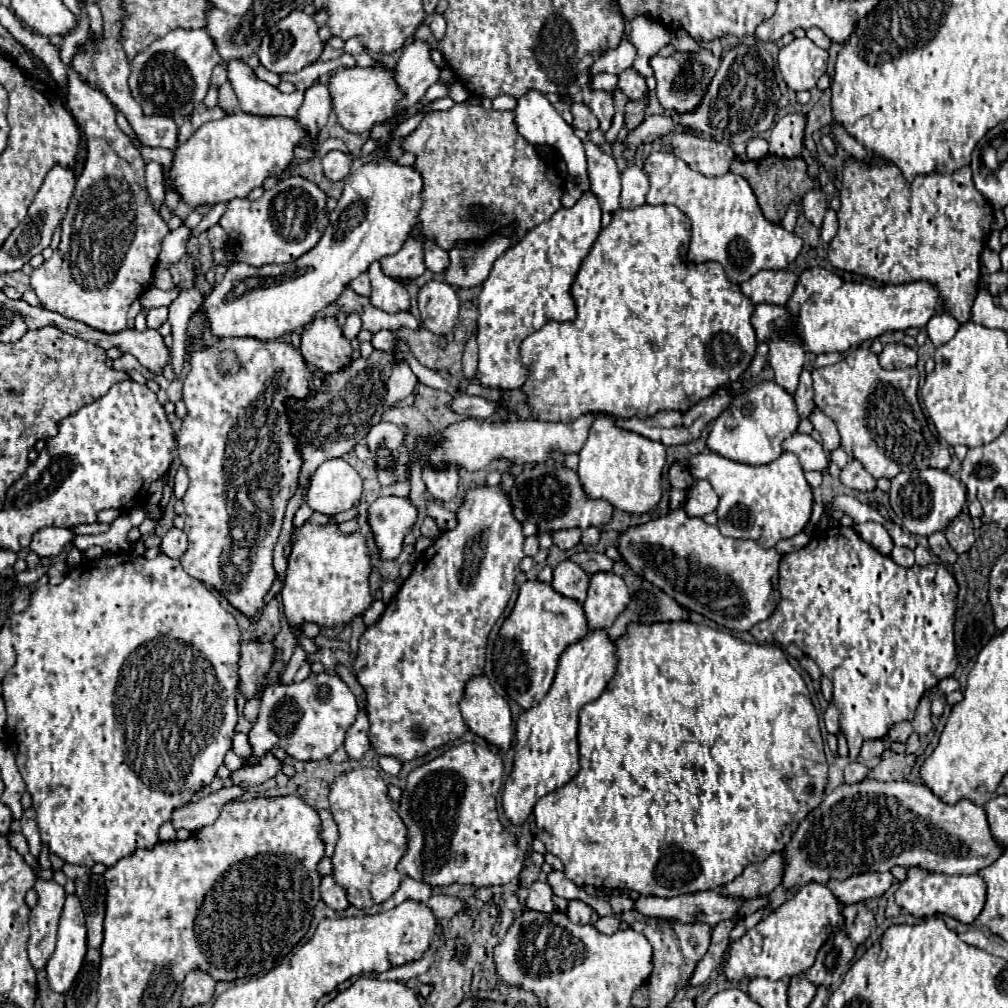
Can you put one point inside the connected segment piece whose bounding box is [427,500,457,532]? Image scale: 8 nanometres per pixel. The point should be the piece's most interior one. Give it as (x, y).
(445, 520)

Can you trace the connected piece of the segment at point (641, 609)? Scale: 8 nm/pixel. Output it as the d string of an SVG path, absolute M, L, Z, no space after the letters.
M643 580L641 588L631 598L631 604L619 614L615 624L609 628L609 636L617 640L621 634L625 634L629 622L655 624L655 622L679 622L679 620L689 620L689 612L675 598L661 592L647 580Z

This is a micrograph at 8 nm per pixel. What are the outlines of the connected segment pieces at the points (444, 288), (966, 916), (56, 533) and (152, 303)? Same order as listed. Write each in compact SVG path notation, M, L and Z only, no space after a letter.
M441 278L429 280L419 290L417 304L421 312L421 324L433 334L445 334L455 326L459 316L459 296L455 286L449 282Z
M913 866L907 868L907 878L895 892L895 902L917 918L945 914L963 924L971 924L985 906L985 882L981 876L947 876Z
M41 528L33 534L29 550L39 558L55 558L71 542L75 534L67 528Z
M175 286L173 290L159 290L159 288L149 288L143 296L141 296L141 304L149 310L149 308L157 308L157 306L169 306L177 296L179 296L181 288Z

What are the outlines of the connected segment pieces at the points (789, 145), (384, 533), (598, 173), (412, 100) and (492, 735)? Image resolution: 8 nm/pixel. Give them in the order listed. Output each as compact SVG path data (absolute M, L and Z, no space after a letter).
M793 112L793 114L783 116L771 130L769 154L785 156L785 158L801 156L805 126L807 126L805 112Z
M383 496L369 506L369 524L383 560L393 560L403 550L403 538L417 522L417 508L409 498Z
M585 140L583 146L585 146L585 156L587 156L591 192L597 196L605 212L615 212L619 208L619 192L621 192L619 168L615 160L591 140Z
M411 40L395 66L397 84L405 88L405 112L415 106L427 88L439 80L439 66L431 58L431 46L425 40Z
M485 674L467 682L461 700L461 714L471 732L487 742L509 750L513 740L513 720L505 698L501 698Z

